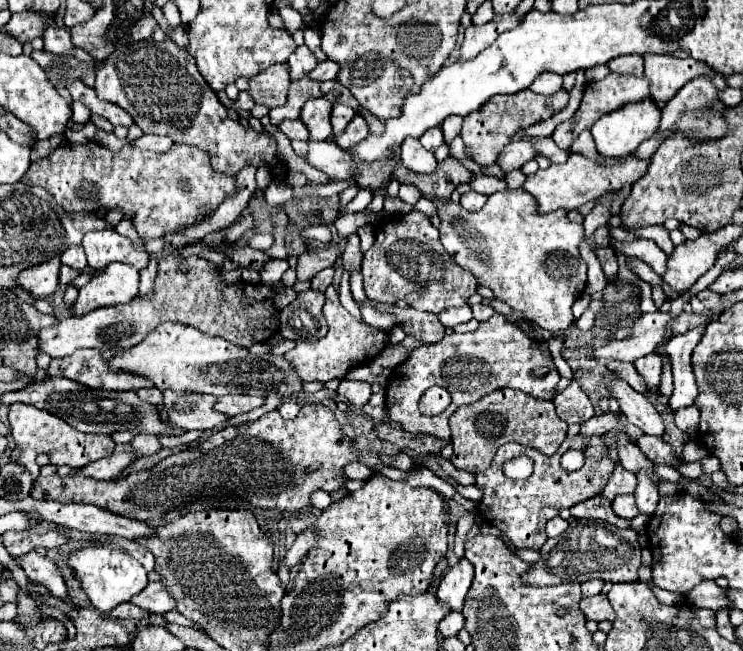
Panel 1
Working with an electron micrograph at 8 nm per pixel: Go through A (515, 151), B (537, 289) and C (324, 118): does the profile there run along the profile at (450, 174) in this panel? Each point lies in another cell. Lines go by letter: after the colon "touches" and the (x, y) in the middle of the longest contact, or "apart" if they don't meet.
A: apart
B: touches (442, 201)
C: apart

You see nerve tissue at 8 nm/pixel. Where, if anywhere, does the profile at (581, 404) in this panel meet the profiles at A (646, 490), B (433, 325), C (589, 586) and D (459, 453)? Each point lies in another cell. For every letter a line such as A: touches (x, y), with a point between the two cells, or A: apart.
A: apart
B: apart
C: apart
D: touches (557, 414)

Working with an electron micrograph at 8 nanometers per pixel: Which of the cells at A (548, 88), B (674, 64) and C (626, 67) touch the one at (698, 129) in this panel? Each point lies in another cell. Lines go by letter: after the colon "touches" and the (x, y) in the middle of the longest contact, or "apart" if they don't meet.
A: apart
B: touches (684, 84)
C: apart

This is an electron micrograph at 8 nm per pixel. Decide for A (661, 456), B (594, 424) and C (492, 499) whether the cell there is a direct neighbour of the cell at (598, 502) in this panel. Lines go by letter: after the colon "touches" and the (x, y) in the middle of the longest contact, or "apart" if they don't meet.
A: apart
B: apart
C: touches (586, 499)

